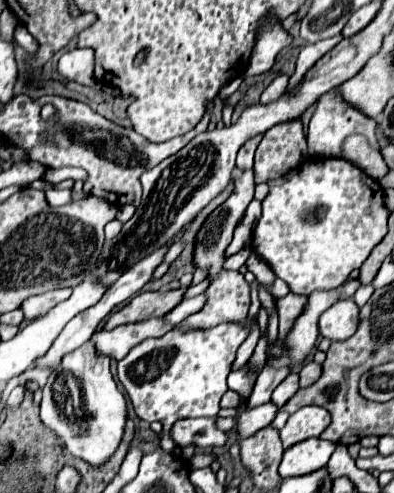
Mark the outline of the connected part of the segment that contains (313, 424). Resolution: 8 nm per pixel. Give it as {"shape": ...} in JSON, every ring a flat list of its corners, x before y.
{"shape":[[307,405,289,415,285,427,281,429,283,447,289,447,293,443,299,443,309,437,319,437,331,423,331,413,323,407]]}

